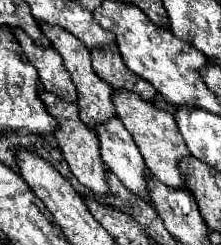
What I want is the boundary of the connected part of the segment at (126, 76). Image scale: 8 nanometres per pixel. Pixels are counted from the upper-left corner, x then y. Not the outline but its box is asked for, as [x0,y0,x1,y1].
[91,44,157,100]

